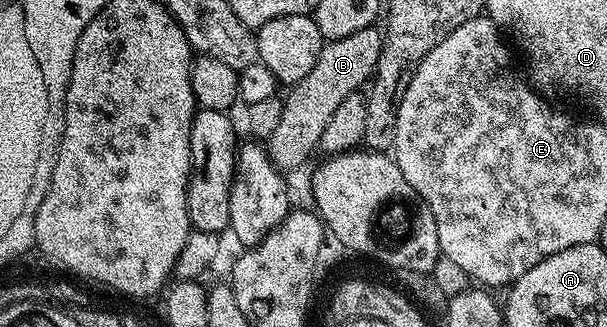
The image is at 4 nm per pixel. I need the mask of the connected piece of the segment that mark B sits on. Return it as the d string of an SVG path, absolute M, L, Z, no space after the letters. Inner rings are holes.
M371 27L356 31L344 39L326 41L312 71L289 86L287 93L290 94L284 97L280 123L268 138L270 161L278 170L298 169L316 153L320 135L324 135L324 127L328 127L328 119L332 119L336 107L340 107L348 95L359 92L363 88L361 85L365 86L373 78L374 68L380 59L383 36L381 28Z

